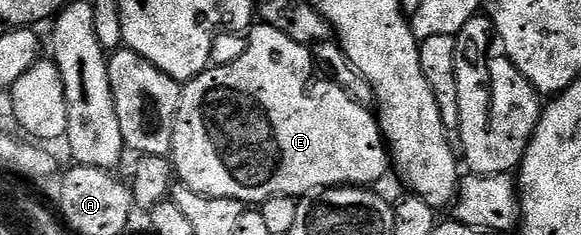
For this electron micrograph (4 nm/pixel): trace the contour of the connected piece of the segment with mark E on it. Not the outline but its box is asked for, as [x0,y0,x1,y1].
[170,23,390,203]

